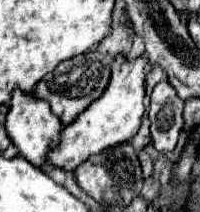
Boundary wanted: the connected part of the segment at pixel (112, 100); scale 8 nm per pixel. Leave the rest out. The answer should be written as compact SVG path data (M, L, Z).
M116 57L112 63L110 83L106 85L106 93L102 93L86 111L78 115L78 119L64 127L60 145L50 153L50 165L58 165L66 171L74 171L80 167L90 155L98 151L106 151L106 147L114 147L118 143L130 141L140 129L140 119L144 113L144 85L146 85L148 63L144 57L128 63L124 57Z

